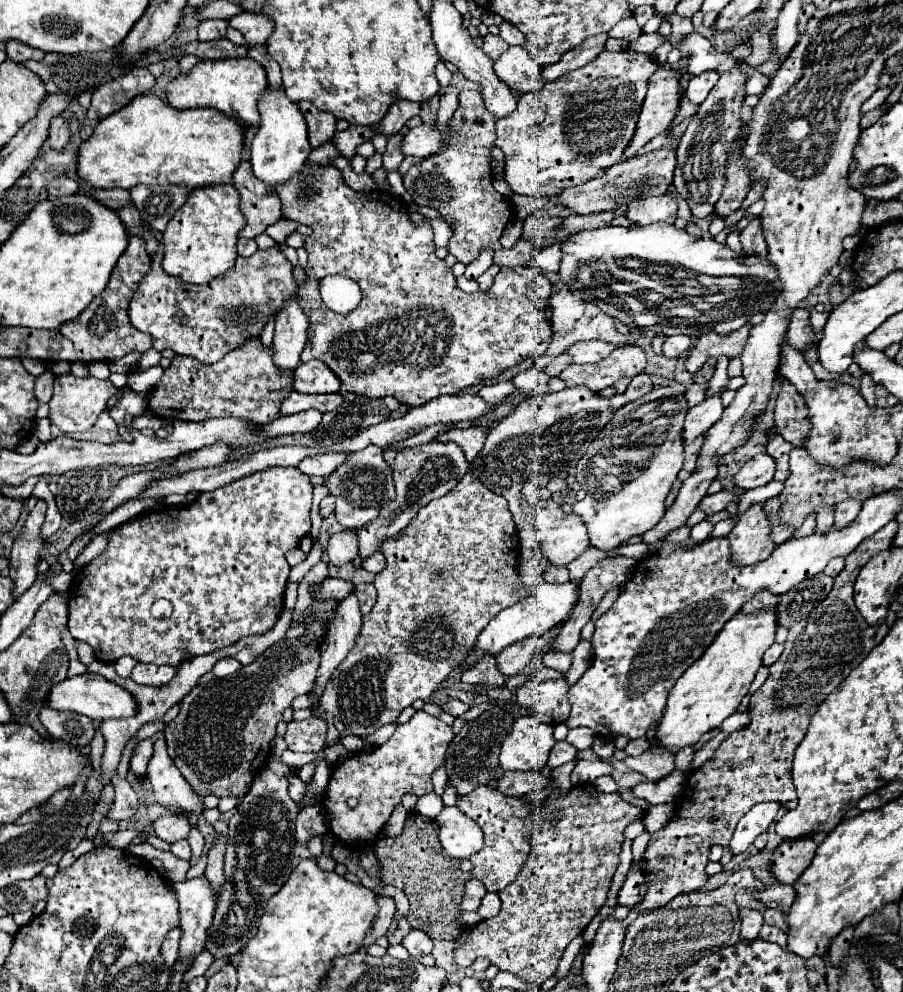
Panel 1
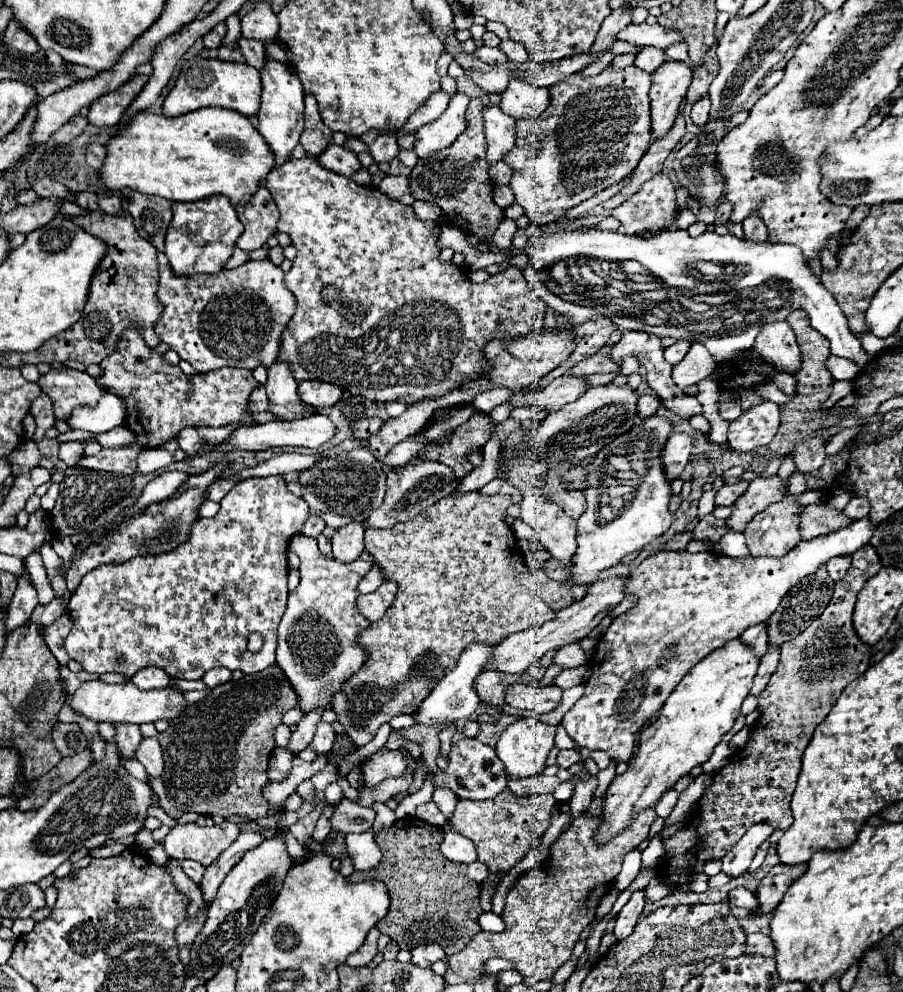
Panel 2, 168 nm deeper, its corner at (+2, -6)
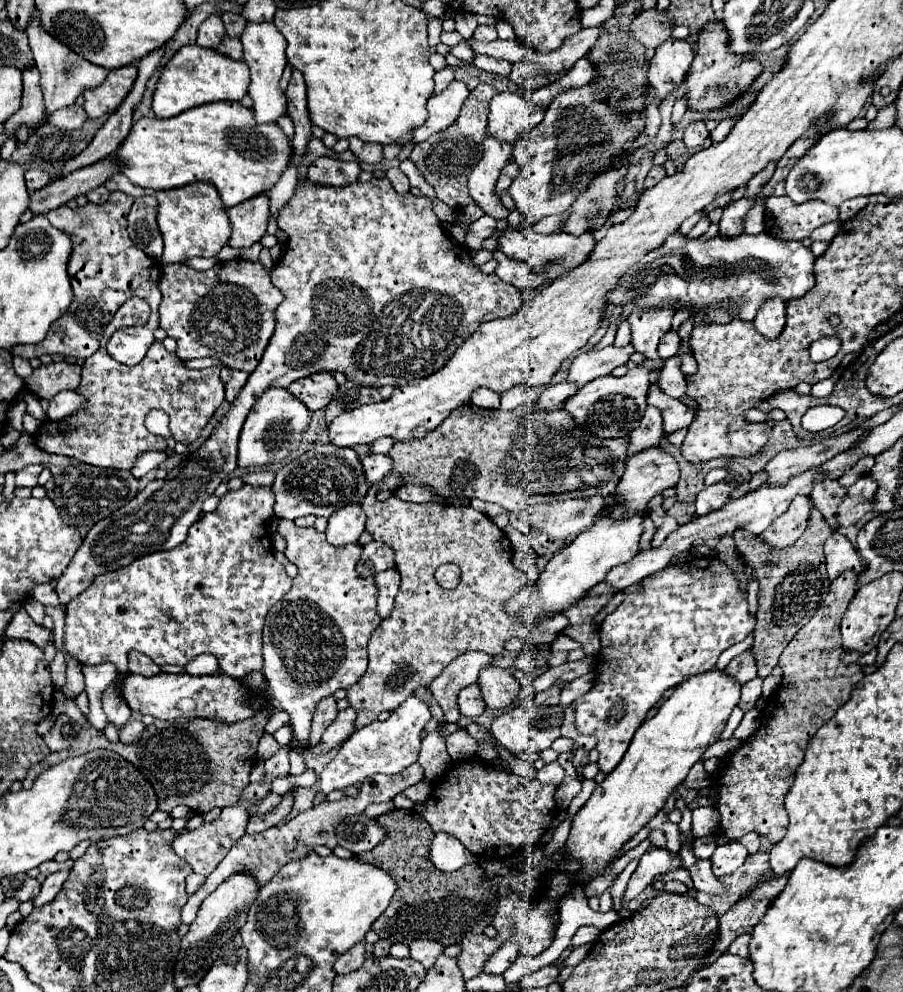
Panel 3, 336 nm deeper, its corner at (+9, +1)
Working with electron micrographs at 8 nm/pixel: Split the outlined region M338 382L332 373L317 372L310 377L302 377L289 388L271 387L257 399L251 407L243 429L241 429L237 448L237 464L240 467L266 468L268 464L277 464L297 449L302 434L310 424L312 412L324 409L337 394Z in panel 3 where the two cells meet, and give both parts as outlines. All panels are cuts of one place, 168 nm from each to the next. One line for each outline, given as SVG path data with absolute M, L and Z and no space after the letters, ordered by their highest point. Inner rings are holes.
M317 372L289 384L289 392L312 412L324 409L337 394L338 382L332 373Z
M268 388L249 410L241 429L236 460L238 466L266 468L268 464L277 464L289 457L302 441L302 434L311 418L312 411L288 388Z

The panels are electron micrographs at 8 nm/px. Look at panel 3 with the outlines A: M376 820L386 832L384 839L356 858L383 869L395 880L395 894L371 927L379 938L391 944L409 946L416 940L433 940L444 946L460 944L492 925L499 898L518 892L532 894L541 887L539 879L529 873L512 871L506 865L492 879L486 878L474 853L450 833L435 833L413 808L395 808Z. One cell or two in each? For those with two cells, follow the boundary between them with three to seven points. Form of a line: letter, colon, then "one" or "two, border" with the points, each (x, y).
A: two, border (435, 833), (432, 837), (427, 857), (439, 869), (450, 872), (463, 864), (475, 860)

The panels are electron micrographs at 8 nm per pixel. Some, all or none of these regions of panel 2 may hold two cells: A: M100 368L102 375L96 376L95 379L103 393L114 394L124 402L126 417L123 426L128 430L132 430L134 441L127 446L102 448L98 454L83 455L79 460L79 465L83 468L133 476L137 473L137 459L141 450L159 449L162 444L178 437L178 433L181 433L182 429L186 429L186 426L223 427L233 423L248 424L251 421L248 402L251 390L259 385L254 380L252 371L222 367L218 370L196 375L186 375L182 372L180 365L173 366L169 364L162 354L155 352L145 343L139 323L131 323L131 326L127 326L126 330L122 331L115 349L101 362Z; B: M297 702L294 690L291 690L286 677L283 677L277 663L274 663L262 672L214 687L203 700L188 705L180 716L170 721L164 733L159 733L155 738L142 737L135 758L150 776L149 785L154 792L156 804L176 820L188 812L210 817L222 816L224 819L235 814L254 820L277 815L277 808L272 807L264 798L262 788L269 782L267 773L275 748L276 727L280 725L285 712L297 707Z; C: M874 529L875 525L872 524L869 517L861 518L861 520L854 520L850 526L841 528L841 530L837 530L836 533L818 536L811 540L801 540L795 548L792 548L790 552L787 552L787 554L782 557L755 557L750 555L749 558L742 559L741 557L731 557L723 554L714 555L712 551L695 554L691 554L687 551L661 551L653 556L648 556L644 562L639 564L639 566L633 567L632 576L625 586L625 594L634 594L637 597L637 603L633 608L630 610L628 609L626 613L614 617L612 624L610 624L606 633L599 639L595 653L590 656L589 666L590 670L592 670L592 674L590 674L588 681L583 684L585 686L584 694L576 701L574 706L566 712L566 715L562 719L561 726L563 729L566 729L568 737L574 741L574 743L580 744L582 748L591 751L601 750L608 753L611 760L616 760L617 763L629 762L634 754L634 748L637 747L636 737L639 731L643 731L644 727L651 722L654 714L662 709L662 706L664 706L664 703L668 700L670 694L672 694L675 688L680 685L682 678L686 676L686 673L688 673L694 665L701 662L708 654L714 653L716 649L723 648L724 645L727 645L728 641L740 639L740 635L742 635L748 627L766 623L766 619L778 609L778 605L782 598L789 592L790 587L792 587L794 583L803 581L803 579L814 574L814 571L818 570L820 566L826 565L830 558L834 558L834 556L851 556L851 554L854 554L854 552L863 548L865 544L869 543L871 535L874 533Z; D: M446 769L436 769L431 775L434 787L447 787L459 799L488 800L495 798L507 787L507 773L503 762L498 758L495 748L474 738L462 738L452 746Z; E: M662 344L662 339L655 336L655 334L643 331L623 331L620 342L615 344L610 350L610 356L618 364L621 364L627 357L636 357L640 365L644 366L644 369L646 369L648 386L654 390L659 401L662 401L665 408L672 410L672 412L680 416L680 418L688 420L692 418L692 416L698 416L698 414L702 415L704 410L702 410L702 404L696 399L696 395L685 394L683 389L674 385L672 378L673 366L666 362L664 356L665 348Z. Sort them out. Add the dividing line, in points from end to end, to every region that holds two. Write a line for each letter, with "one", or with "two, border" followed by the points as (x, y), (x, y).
A: one
B: two, border (157, 737), (156, 739), (161, 748), (163, 770), (161, 774), (150, 777)
C: one
D: one
E: one

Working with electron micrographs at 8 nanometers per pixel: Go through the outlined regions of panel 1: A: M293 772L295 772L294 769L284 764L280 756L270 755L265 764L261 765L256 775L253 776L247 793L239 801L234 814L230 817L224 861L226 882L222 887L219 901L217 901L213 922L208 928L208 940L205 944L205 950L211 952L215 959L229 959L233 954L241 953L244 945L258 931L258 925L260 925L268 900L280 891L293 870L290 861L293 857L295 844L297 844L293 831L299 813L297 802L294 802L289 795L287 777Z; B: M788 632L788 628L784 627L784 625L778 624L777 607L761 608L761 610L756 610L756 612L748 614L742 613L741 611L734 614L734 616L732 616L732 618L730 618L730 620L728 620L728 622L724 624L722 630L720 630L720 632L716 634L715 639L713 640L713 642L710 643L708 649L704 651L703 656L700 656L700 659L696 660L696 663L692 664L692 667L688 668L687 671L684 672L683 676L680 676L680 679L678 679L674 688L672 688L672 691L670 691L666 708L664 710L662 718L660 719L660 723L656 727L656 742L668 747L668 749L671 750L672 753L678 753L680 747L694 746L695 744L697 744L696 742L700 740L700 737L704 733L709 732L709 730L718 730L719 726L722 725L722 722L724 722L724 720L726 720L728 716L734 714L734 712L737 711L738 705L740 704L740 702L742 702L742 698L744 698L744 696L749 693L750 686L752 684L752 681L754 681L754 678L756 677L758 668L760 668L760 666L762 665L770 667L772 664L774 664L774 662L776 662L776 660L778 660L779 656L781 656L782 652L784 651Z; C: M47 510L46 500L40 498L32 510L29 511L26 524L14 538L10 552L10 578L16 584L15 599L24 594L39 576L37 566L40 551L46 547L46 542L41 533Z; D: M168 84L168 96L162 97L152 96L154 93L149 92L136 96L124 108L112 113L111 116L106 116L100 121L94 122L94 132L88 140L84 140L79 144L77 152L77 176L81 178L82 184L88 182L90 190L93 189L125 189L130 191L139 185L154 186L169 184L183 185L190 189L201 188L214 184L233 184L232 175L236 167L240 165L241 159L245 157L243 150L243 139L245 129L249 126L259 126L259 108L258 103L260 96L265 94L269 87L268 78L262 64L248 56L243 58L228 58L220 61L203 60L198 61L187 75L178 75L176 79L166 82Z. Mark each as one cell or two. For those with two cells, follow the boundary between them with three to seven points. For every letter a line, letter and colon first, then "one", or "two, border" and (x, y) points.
A: one
B: two, border (779, 625), (776, 628), (773, 642), (762, 654), (763, 664)
C: one
D: two, border (165, 97), (165, 100), (177, 109), (209, 107), (234, 118), (245, 128)

